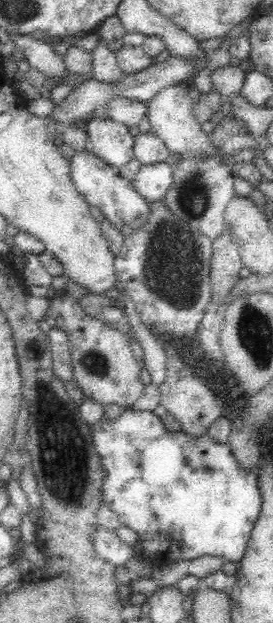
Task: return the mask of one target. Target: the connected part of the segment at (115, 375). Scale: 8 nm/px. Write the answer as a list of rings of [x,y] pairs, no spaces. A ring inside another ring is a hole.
[[[51,294],[49,301],[48,313],[55,317],[56,326],[67,333],[72,360],[73,379],[79,385],[83,394],[95,402],[100,402],[104,406],[108,406],[109,404],[119,405],[120,407],[133,405],[142,396],[145,386],[143,371],[145,370],[143,370],[143,363],[133,357],[127,336],[123,335],[115,327],[107,326],[101,320],[89,316],[82,309],[82,306],[71,296],[55,296]]]

